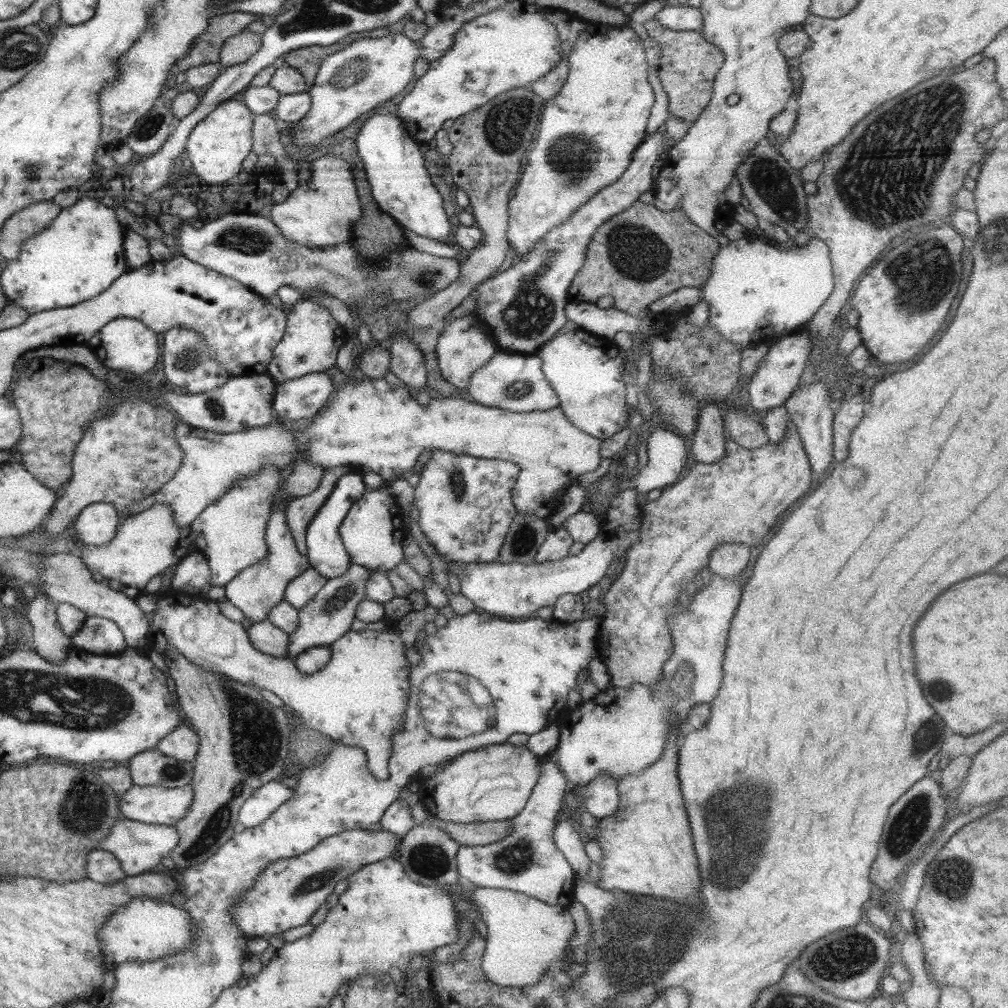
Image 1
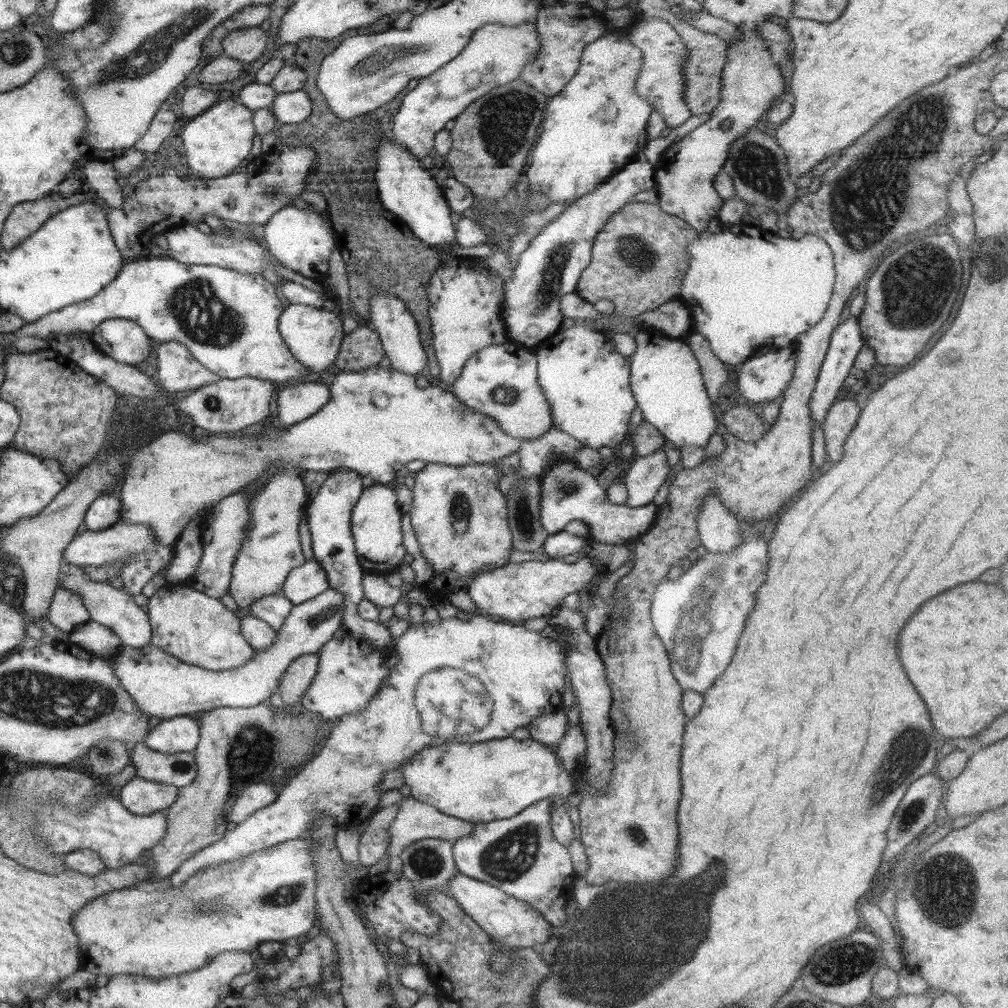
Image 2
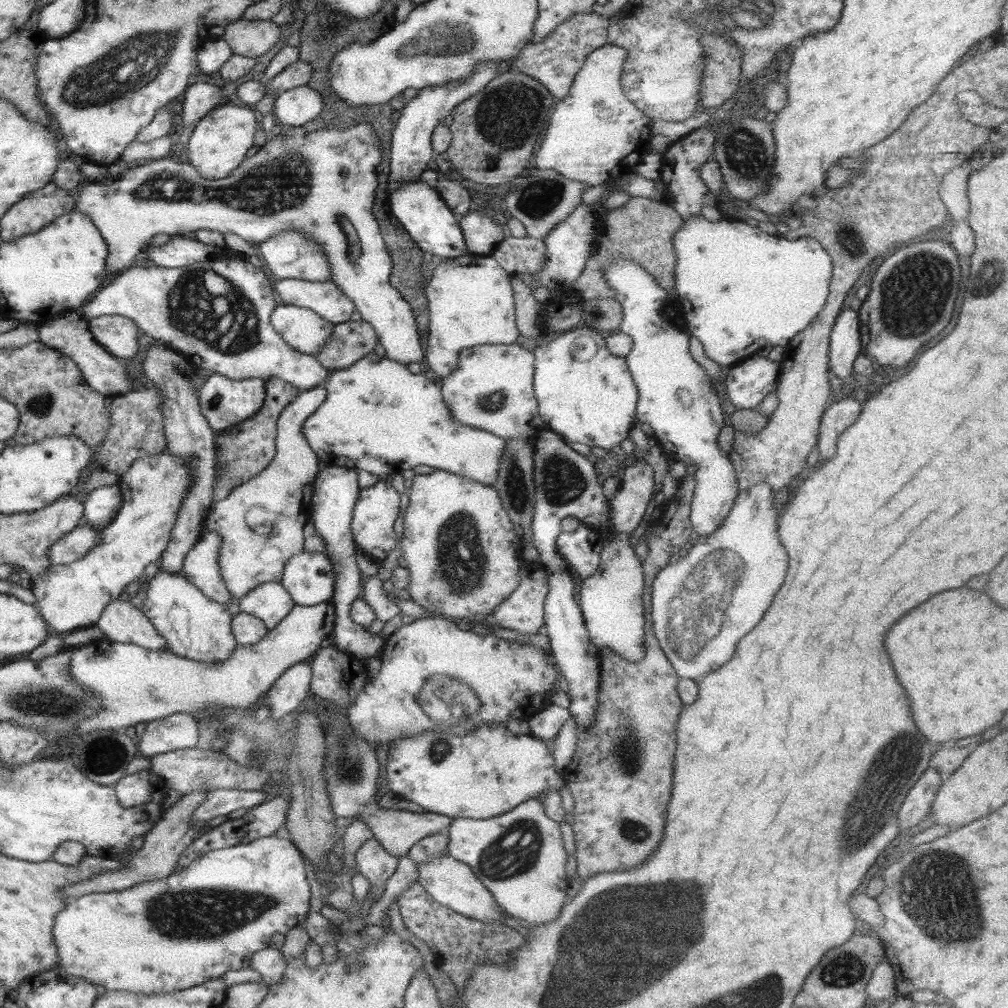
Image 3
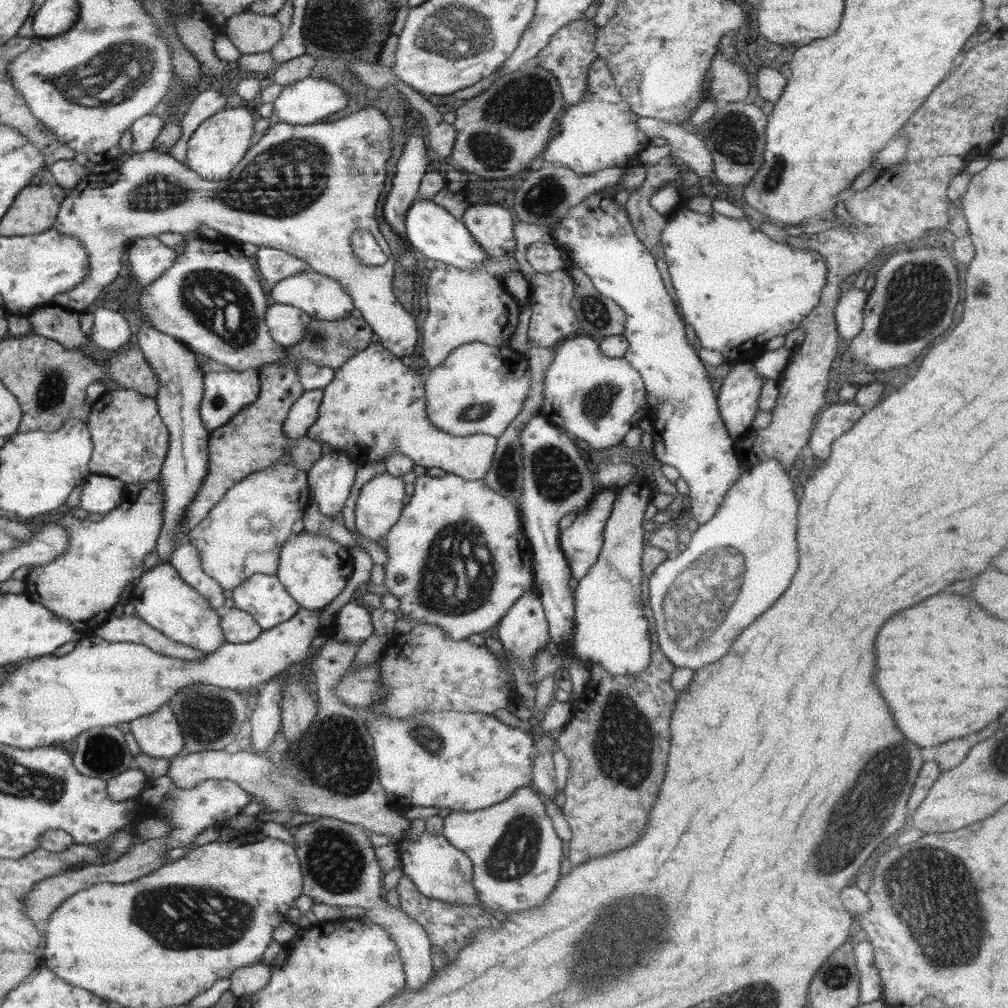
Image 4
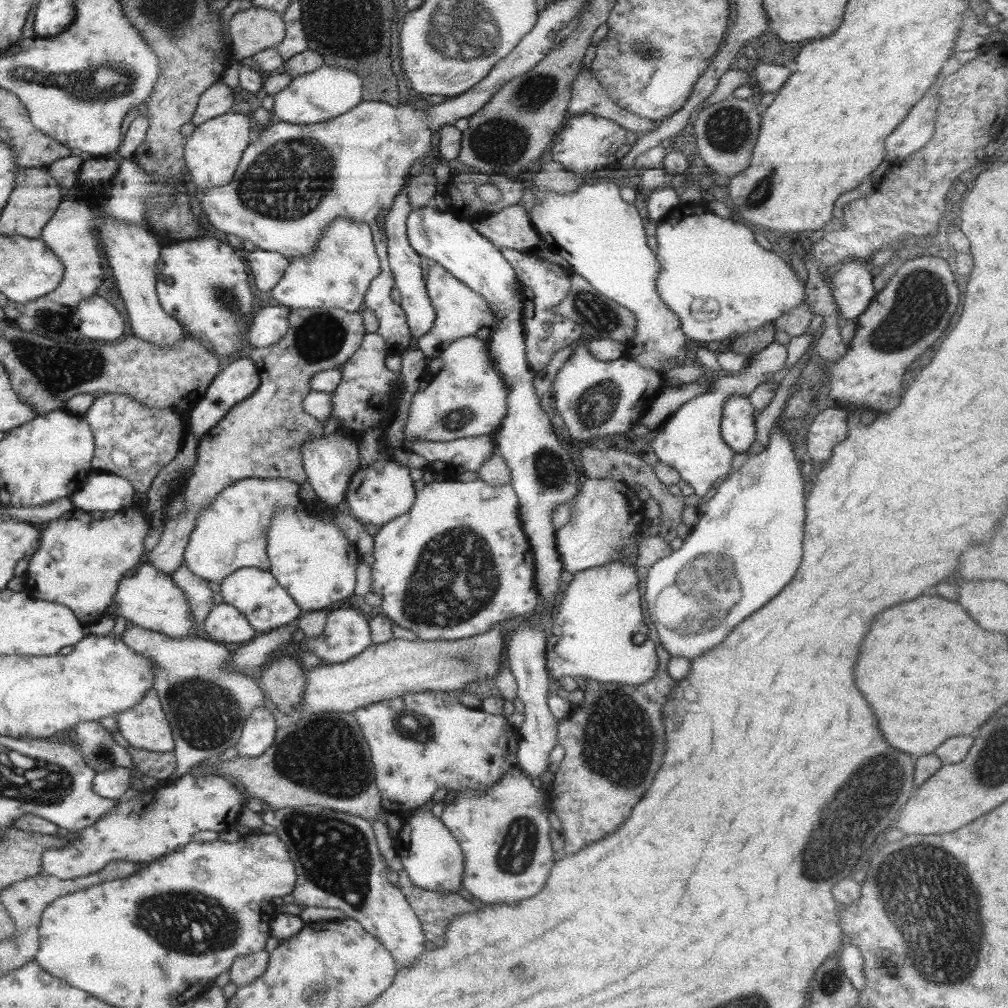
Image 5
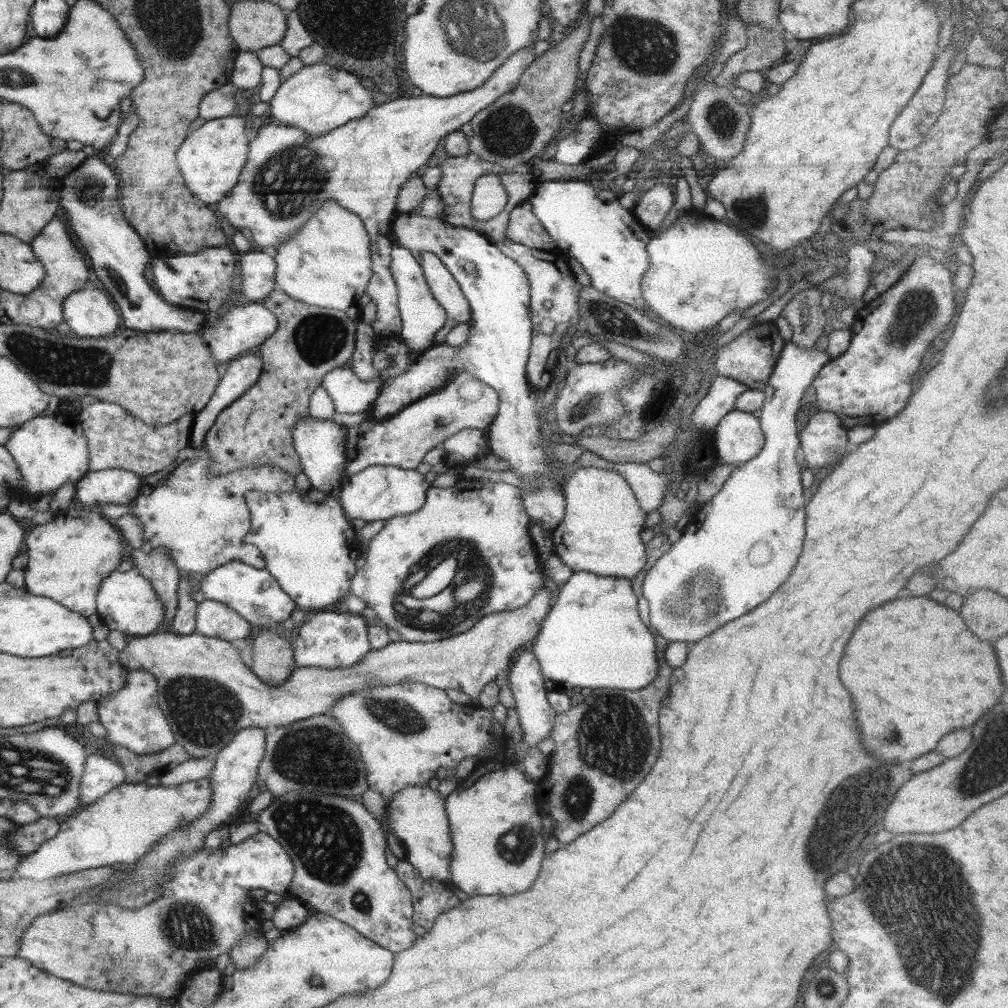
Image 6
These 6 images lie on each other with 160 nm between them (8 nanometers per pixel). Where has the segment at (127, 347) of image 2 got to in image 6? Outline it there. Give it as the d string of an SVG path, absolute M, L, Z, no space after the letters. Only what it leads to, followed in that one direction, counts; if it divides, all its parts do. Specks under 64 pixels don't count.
M81 288L64 298L62 314L64 322L78 336L106 336L116 334L120 316L110 304L108 294L100 290Z

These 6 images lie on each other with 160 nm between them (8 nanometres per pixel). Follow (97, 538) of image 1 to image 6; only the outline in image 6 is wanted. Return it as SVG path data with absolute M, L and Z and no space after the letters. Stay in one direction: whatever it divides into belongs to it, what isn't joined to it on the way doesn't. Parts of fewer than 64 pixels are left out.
M106 469L88 471L77 483L75 483L74 500L84 504L84 508L92 510L100 509L104 504L127 504L134 500L141 492L142 480L133 472L124 469Z

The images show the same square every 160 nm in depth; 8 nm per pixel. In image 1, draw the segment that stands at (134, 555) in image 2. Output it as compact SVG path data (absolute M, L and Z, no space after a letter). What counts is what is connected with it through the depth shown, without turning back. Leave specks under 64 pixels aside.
M156 503L135 515L122 520L116 531L116 536L108 544L99 546L83 544L80 556L91 572L102 574L110 587L127 594L133 600L145 592L145 586L153 576L163 575L165 571L174 568L195 546L194 531L189 526L176 526L175 514L171 511L171 506L166 503Z

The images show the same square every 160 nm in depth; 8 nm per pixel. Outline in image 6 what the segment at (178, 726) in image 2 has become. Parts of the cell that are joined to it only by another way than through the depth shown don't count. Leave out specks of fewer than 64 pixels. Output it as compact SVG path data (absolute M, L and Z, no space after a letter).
M129 670L124 688L96 702L98 722L106 730L106 740L128 748L136 756L158 753L173 746L174 734L158 706L157 696L158 683L152 674L143 670Z

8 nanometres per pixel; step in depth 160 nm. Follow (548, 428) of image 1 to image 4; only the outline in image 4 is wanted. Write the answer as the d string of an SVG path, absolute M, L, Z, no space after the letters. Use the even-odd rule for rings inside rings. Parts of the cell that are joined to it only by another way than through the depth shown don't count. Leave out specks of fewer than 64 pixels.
M371 342L364 350L335 369L334 379L323 389L323 402L318 418L309 426L307 437L320 443L326 442L331 450L345 452L346 456L355 459L357 465L364 462L383 462L391 454L401 452L409 456L415 465L426 469L442 468L447 473L466 480L485 478L497 447L497 438L489 434L456 436L434 426L427 417L425 375L416 374L414 369L404 365L379 342ZM156 477L146 482L125 483L123 501L100 522L64 514L58 524L69 532L69 547L52 562L31 566L22 591L80 630L97 628L111 615L122 590L146 570L144 558L155 550L162 529L164 489Z

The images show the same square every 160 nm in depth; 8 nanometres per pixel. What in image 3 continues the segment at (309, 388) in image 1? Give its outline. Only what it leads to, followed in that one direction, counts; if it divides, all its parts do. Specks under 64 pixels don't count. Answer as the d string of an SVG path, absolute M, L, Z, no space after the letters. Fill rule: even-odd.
M321 385L310 390L300 392L296 398L289 402L284 410L279 414L277 420L277 435L275 438L275 455L269 462L269 465L260 471L254 478L235 486L226 498L214 502L202 525L202 533L216 531L221 538L221 547L219 550L219 567L222 573L223 581L230 591L231 596L242 598L251 590L258 588L265 582L281 582L283 570L289 558L300 554L303 551L304 526L310 520L311 500L313 497L313 482L318 471L319 458L310 448L308 441L302 434L302 425L304 421L316 412L316 409L326 400L327 391ZM254 506L261 506L268 512L274 512L278 517L277 523L269 534L256 534L246 522L246 514Z

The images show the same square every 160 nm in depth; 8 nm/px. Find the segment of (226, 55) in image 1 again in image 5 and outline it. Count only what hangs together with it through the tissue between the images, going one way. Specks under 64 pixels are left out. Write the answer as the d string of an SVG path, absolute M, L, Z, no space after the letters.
M252 5L236 12L229 21L233 58L250 60L257 52L273 49L283 41L282 14Z

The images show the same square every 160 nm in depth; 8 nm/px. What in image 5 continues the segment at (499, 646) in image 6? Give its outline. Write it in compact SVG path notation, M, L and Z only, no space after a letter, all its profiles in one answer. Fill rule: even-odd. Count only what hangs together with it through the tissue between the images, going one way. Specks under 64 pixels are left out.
M497 622L484 634L458 640L410 641L392 637L388 642L372 643L346 662L322 664L306 672L304 708L301 712L345 712L373 702L394 699L404 694L436 691L463 691L472 682L494 677L502 668L504 630ZM128 624L122 632L121 641L125 642L130 650L149 658L153 664L153 673L155 674L153 688L156 689L159 696L161 707L165 712L175 742L173 754L176 758L177 767L170 778L177 777L177 780L178 777L189 772L195 764L218 758L226 750L236 747L244 724L255 708L259 706L268 707L272 714L275 711L271 702L266 701L253 676L246 676L239 670L229 668L233 650L229 649L228 644L214 641L205 635L170 638L165 634L146 630L132 624Z

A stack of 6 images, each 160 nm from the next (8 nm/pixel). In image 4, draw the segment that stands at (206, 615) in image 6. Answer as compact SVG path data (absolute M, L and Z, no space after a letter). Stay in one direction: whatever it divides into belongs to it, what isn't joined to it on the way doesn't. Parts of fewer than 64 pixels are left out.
M238 607L224 609L220 615L220 626L226 643L250 642L259 637L262 631L256 619Z

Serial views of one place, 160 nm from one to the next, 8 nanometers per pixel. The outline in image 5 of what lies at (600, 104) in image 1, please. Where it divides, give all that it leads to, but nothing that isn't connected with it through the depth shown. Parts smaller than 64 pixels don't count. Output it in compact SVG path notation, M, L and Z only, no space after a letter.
M584 113L570 117L564 128L560 128L558 134L553 138L552 158L556 162L563 164L568 171L578 172L578 174L586 174L604 168L611 168L618 164L619 160L626 156L626 153L636 144L638 135L622 128L616 122L600 115Z

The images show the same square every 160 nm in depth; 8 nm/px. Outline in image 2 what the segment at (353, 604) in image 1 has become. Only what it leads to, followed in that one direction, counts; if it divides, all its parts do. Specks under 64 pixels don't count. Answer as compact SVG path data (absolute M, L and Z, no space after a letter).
M329 586L318 596L293 605L276 633L275 642L264 650L255 650L252 660L230 670L206 670L186 664L164 652L155 642L142 648L121 645L119 652L107 660L113 664L120 684L137 707L150 718L170 719L218 707L256 707L277 692L283 674L295 658L317 654L326 642L333 639L334 632L343 624L344 611L343 594Z

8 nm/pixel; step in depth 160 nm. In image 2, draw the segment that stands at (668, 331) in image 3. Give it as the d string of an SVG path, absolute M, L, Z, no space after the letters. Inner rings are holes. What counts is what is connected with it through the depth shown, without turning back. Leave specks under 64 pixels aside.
M634 328L629 332L637 342L631 356L629 384L643 420L655 426L676 446L706 447L718 422L700 365L688 343L664 336L652 328ZM715 488L705 496L696 522L701 544L707 552L731 552L743 541L740 522L724 506Z

